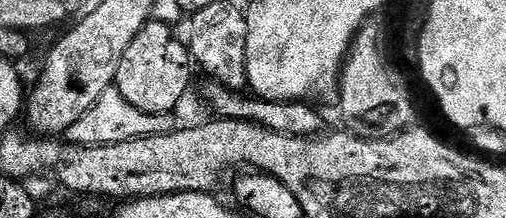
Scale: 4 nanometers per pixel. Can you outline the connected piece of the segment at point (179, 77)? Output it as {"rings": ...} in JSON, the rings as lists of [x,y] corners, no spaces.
{"rings":[[[153,19],[147,21],[140,35],[132,39],[128,51],[124,51],[124,59],[120,59],[114,85],[128,103],[142,112],[173,114],[182,96],[190,89],[196,65],[187,42],[183,38],[181,41],[173,31],[164,22]]]}

